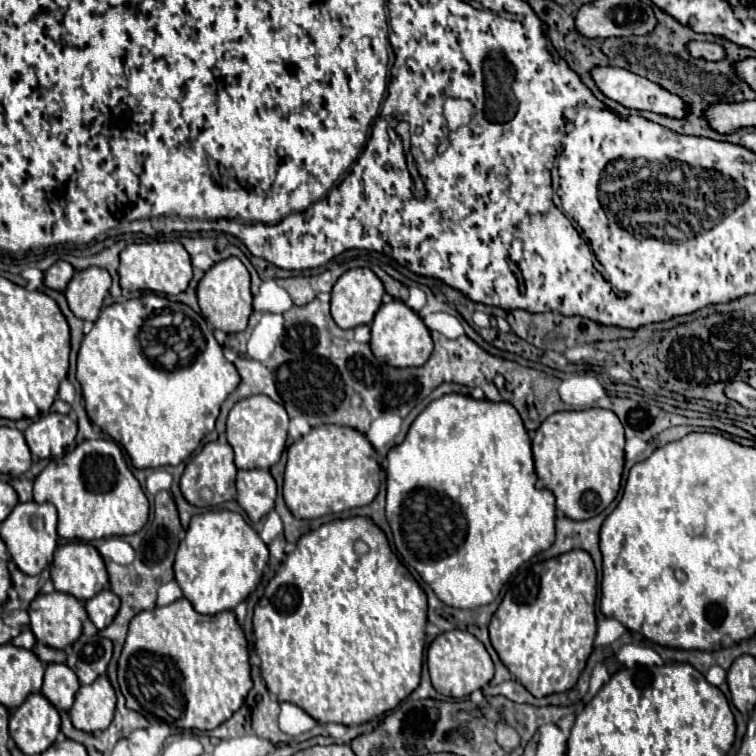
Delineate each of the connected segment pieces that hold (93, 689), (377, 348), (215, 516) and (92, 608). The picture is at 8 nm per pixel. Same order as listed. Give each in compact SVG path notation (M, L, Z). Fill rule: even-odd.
M106 675L98 677L92 685L82 685L76 693L74 705L70 709L72 725L80 731L94 733L104 731L114 715L116 695Z
M392 301L388 305L382 305L372 321L370 327L370 349L374 357L380 363L392 365L392 367L420 367L428 361L432 353L432 337L424 321L418 317L416 311L406 307L402 301Z
M206 511L194 515L174 561L174 577L184 597L202 615L232 611L260 583L268 563L268 547L260 535L234 511Z
M104 589L96 597L86 601L86 611L98 629L104 629L106 625L110 625L118 609L120 609L120 599L110 589Z

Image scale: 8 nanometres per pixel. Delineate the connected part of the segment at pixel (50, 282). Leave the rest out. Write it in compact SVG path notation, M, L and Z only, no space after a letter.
M56 261L46 273L44 273L44 285L50 287L50 289L56 289L56 291L64 291L68 281L72 279L74 275L74 269L70 263L66 261Z

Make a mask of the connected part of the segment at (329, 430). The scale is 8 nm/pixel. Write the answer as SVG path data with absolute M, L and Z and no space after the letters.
M289 415L289 420L289 436L298 441L288 447L282 491L286 507L296 519L316 519L374 501L380 487L380 465L376 451L360 431L342 425L320 425L311 431L306 417Z

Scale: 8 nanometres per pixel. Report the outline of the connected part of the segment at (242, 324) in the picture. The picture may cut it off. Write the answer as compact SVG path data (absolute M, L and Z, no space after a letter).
M228 257L220 263L214 263L200 279L196 293L200 311L214 329L222 329L224 333L240 333L246 329L248 317L252 313L252 293L250 293L250 273L240 259Z

